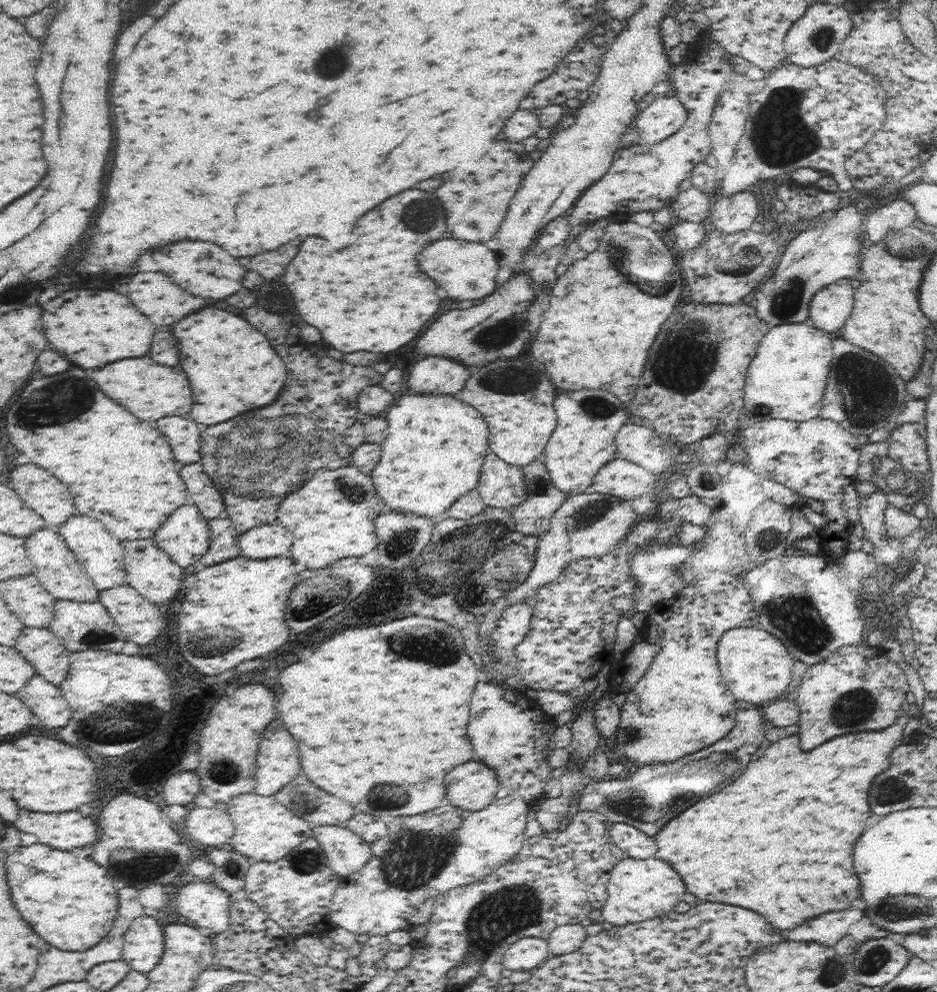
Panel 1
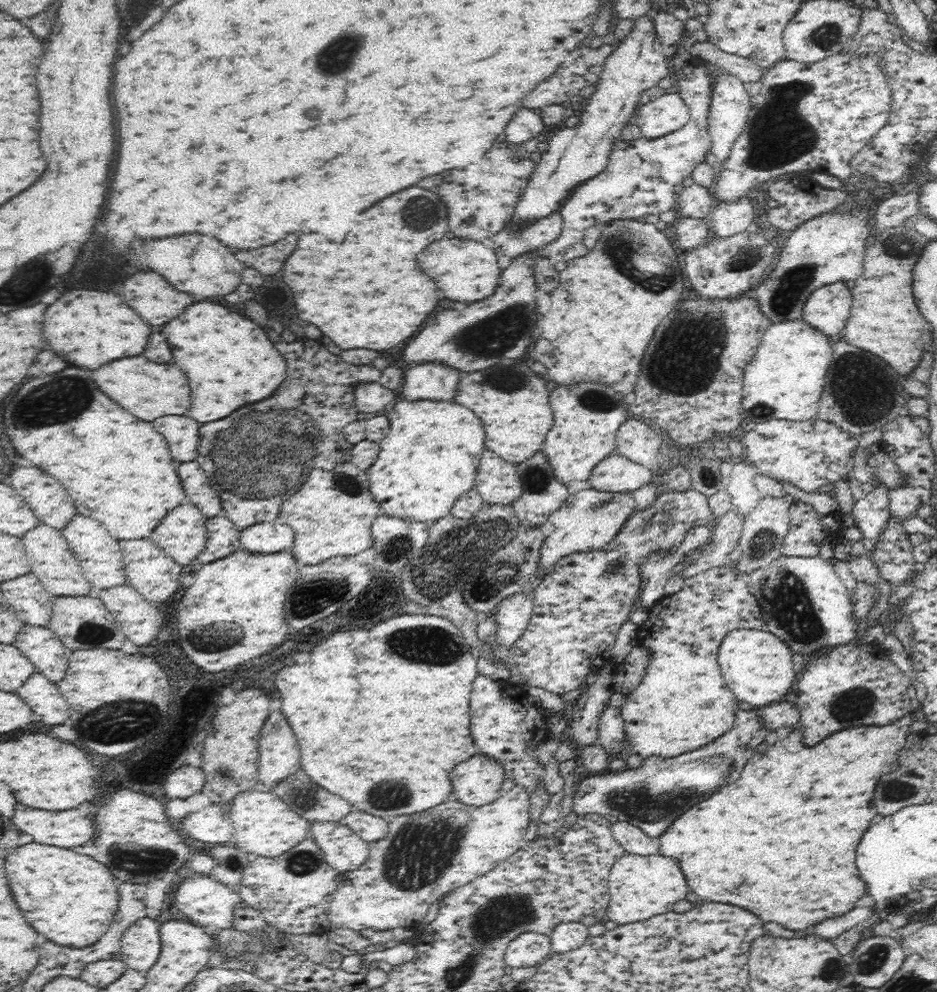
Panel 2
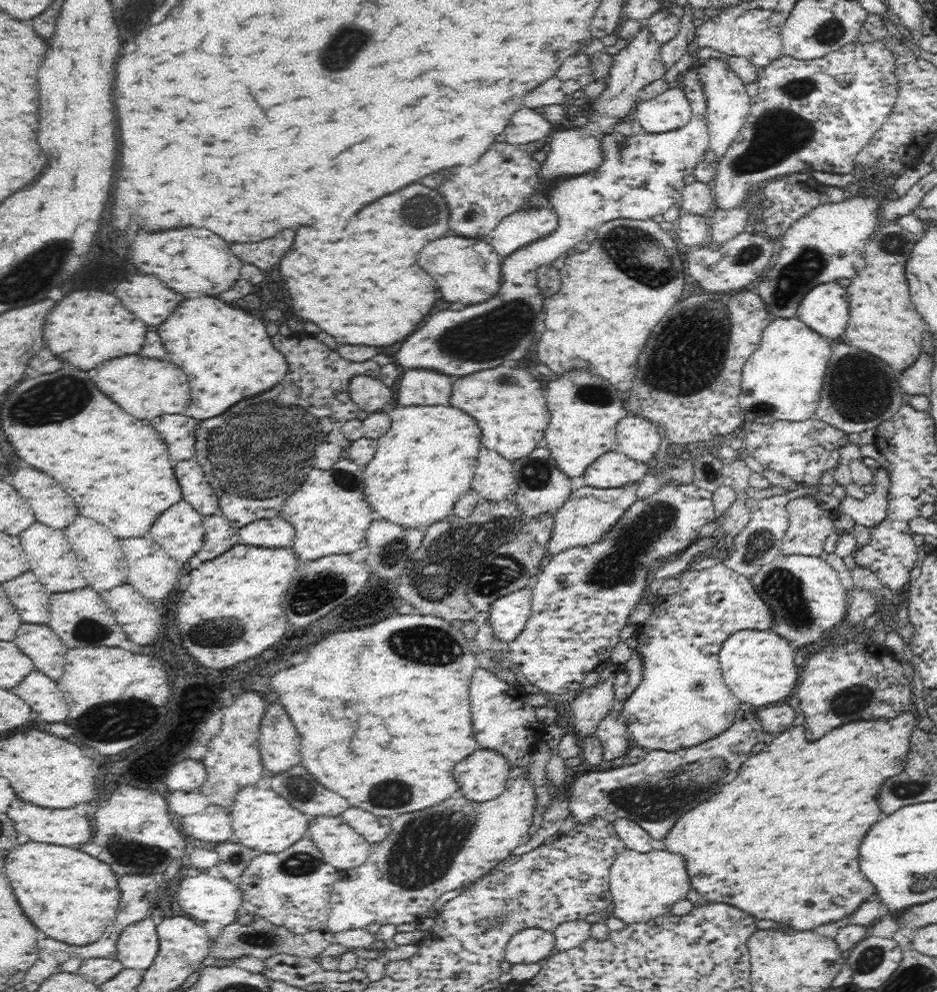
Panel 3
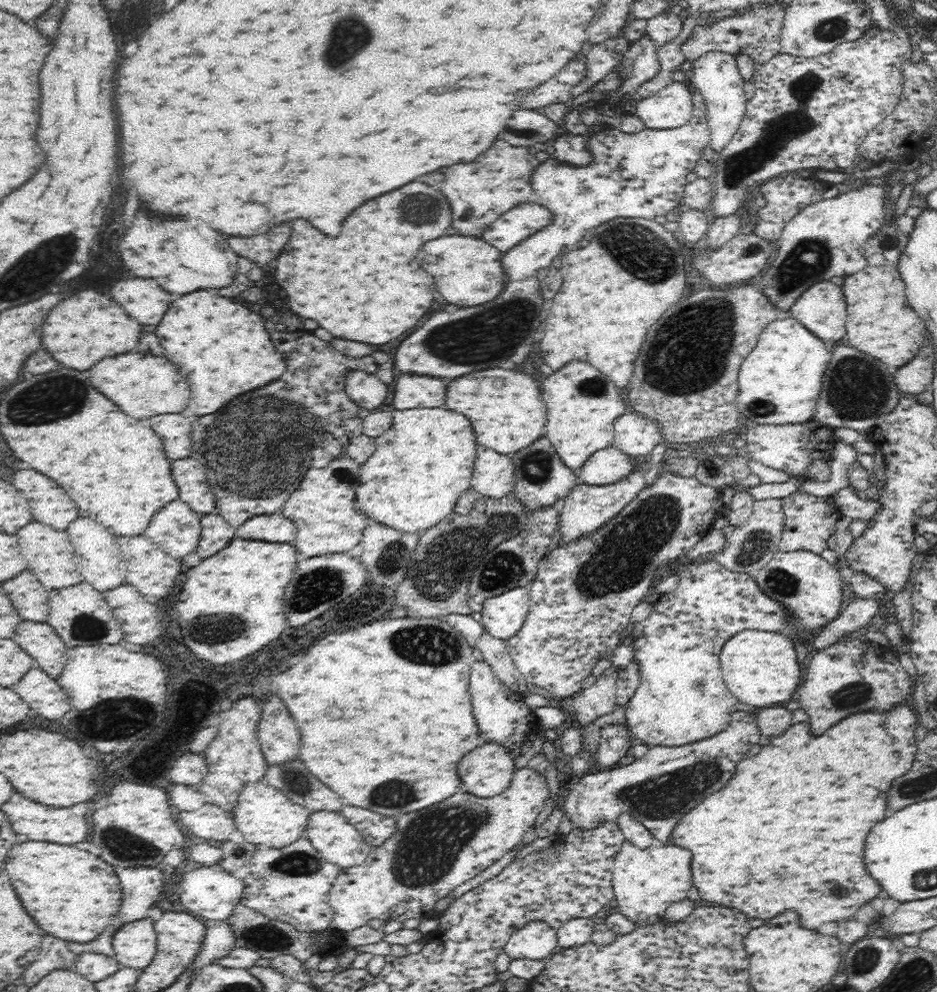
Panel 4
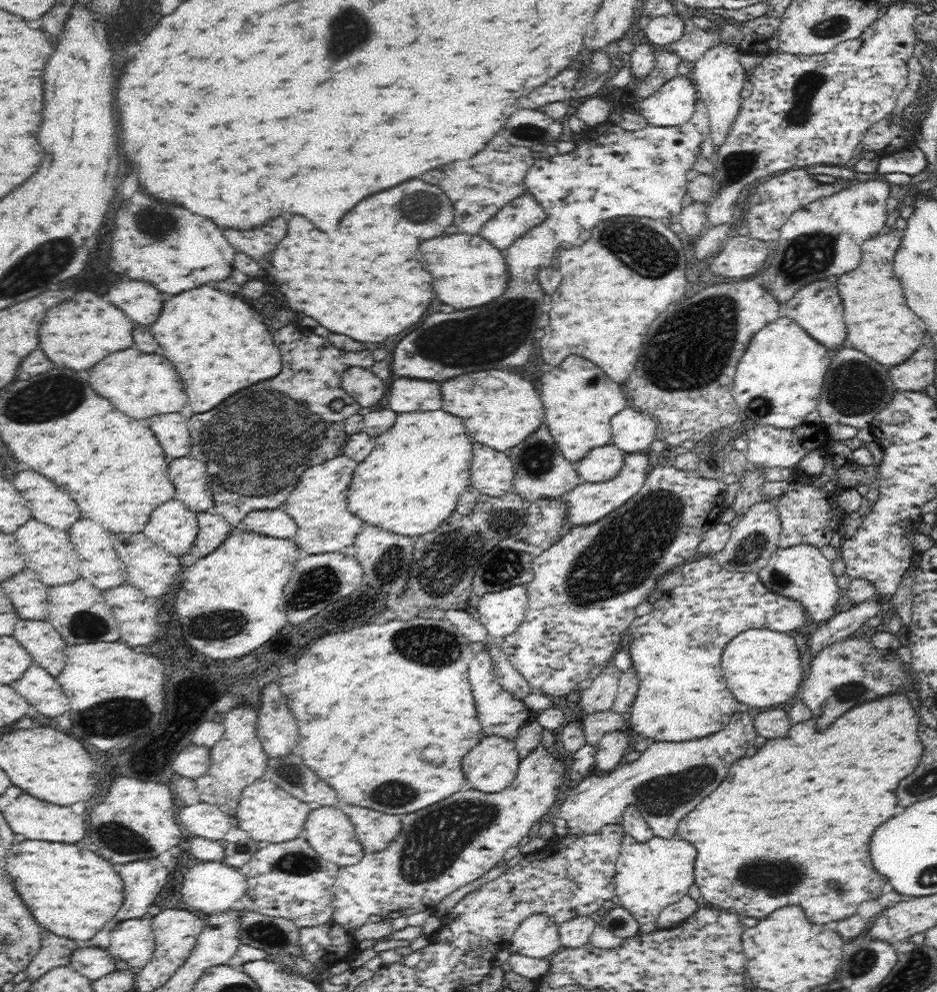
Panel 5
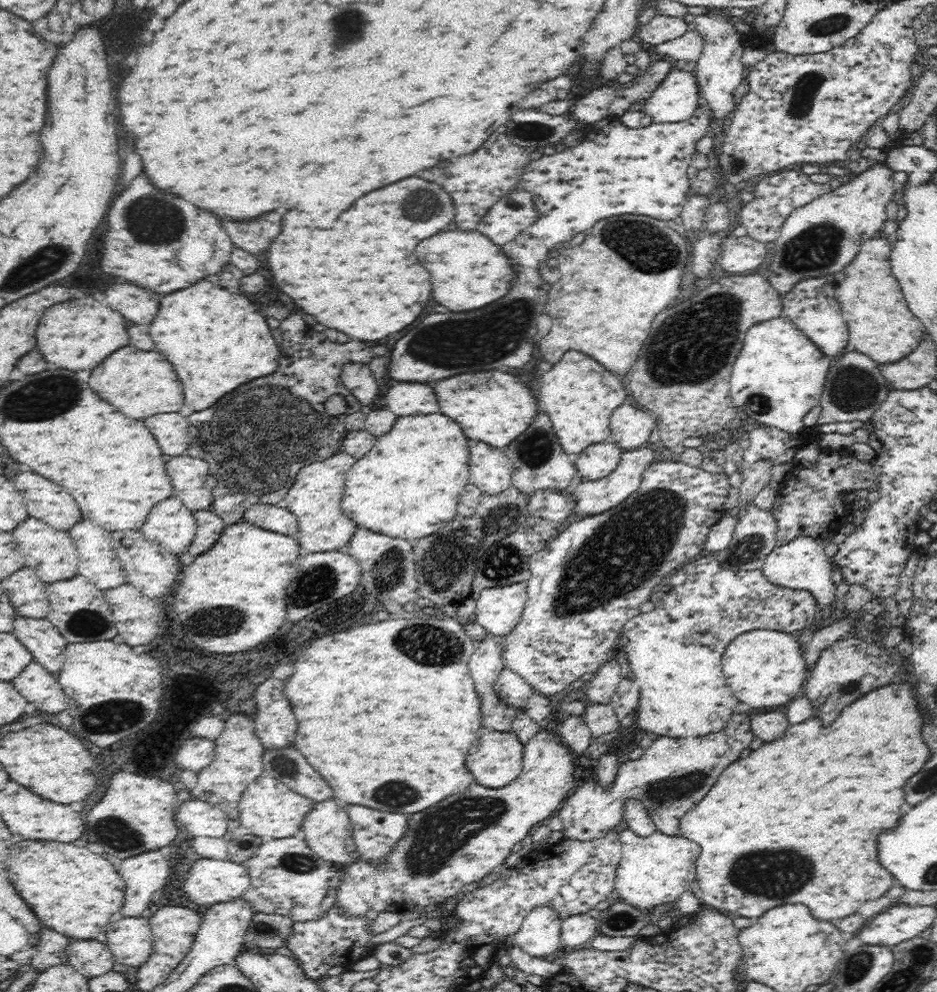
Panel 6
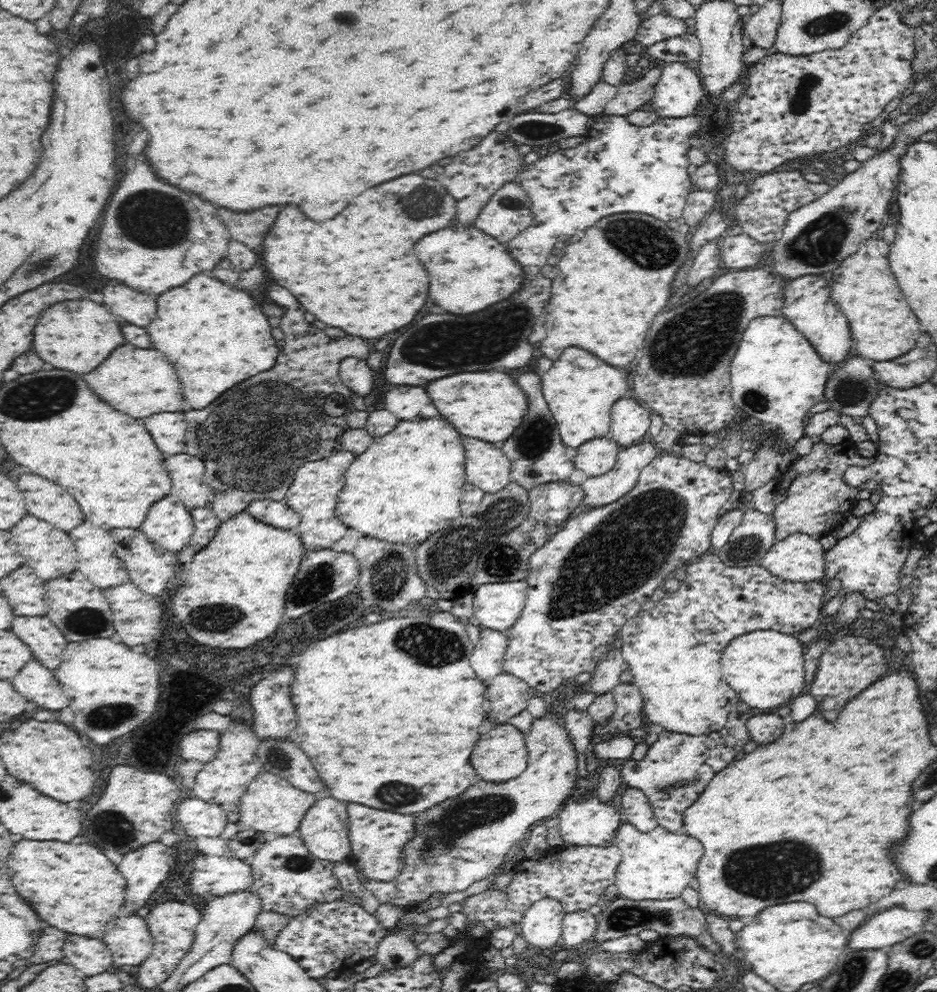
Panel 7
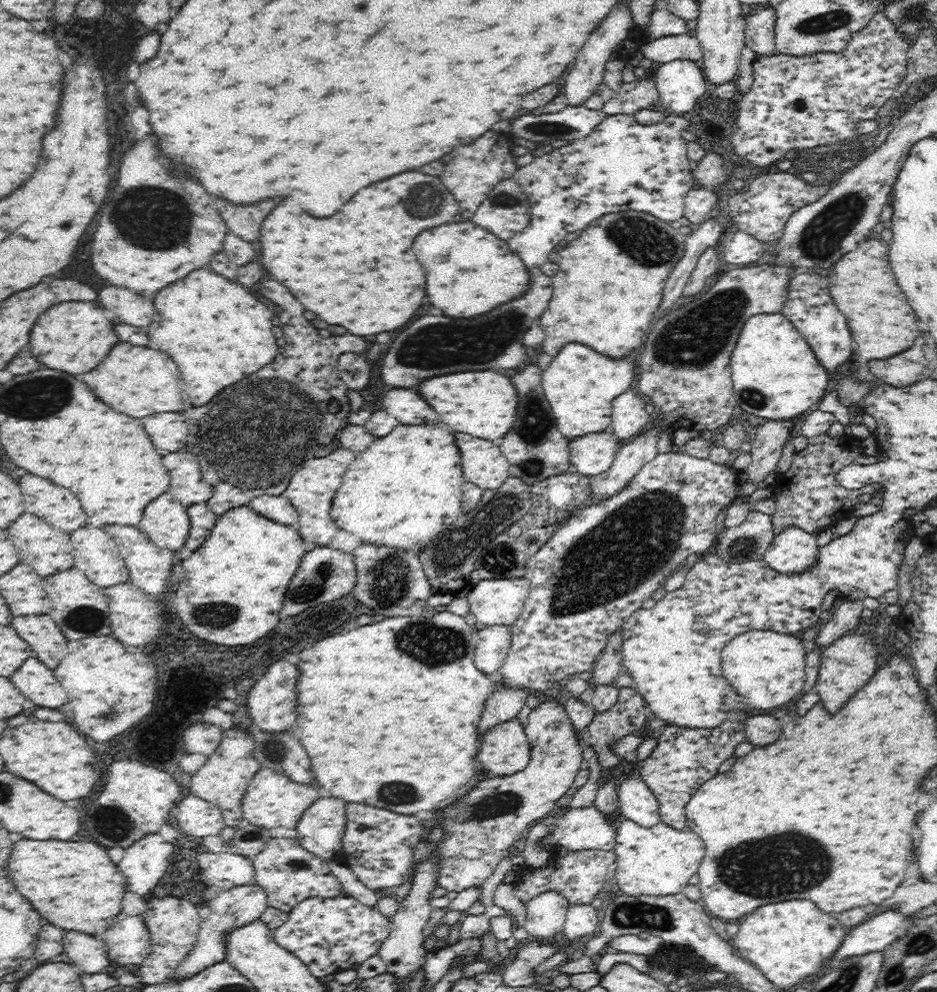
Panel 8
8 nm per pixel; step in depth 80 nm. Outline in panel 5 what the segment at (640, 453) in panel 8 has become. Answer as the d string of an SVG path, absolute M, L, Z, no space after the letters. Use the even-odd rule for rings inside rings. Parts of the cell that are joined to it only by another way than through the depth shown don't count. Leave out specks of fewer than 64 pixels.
M627 453L625 456L624 468L614 479L602 483L582 483L576 488L569 490L564 494L566 503L566 517L564 530L574 527L588 526L597 523L606 515L620 508L625 502L628 502L645 483L647 478L648 460L653 457L652 453Z

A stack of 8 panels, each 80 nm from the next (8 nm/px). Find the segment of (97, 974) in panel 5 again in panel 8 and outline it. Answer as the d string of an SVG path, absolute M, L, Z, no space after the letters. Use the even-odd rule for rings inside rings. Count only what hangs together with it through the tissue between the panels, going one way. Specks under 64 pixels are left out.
M68 932L64 936L63 954L74 960L74 964L80 966L84 974L98 974L111 963L106 944L80 932Z

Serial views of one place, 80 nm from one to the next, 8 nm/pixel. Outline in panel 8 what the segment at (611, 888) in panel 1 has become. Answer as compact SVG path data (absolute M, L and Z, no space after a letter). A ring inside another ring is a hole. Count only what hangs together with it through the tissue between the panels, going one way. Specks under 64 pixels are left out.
M620 819L616 827L615 878L623 895L633 898L674 896L682 893L690 878L698 872L705 855L705 844L696 833L688 829L679 831L662 822L642 828L642 825L626 819Z

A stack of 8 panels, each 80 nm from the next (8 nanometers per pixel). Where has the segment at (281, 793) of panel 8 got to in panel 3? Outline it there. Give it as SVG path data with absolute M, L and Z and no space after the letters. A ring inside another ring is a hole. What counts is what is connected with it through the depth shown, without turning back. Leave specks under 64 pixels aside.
M267 784L244 787L235 795L235 801L229 808L230 819L233 826L233 841L238 842L250 849L258 850L261 853L276 854L286 850L295 842L302 840L308 830L311 817L300 812L288 803L284 797L281 797L276 791L273 791Z

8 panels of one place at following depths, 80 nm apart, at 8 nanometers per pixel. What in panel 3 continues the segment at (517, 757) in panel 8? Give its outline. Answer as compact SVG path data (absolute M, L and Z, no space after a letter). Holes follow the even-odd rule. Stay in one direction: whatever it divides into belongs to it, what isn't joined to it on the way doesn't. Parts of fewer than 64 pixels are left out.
M476 750L466 760L456 764L454 778L456 778L464 798L483 803L500 796L505 791L508 786L506 778L508 778L509 772L508 761L500 753L490 752L490 750Z

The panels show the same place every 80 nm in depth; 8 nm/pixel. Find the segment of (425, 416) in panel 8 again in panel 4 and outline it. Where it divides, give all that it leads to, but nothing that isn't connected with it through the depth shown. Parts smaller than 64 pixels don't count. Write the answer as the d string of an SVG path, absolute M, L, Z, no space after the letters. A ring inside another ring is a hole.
M402 374L394 384L394 402L397 410L408 408L438 408L446 402L446 382L434 376Z

